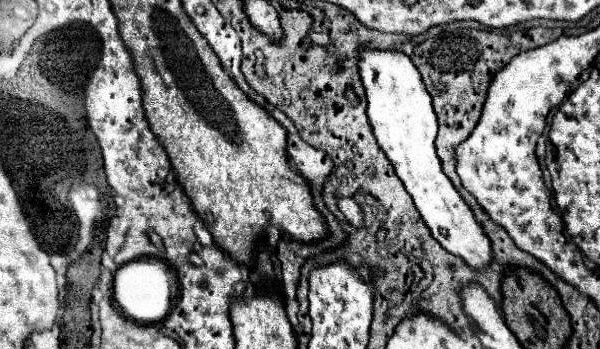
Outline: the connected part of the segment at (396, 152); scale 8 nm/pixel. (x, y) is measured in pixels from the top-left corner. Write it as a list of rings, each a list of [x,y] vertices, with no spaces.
[[[364,48],[358,56],[358,70],[366,88],[368,118],[374,128],[374,136],[392,162],[398,178],[404,182],[432,236],[448,252],[460,256],[472,268],[490,266],[492,248],[488,236],[474,220],[472,210],[456,192],[448,176],[442,172],[442,164],[434,148],[434,138],[438,132],[436,114],[432,108],[432,98],[420,80],[418,68],[404,52]]]

